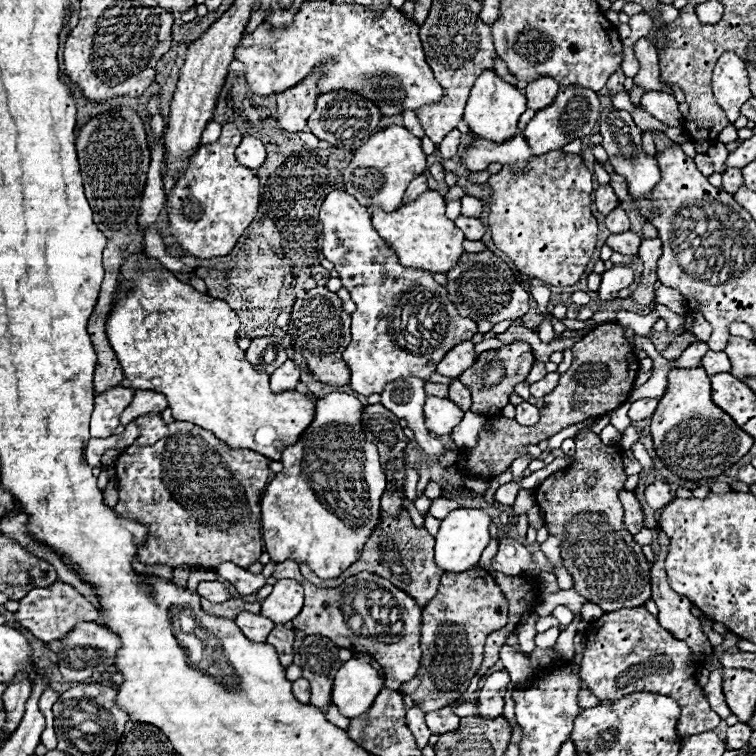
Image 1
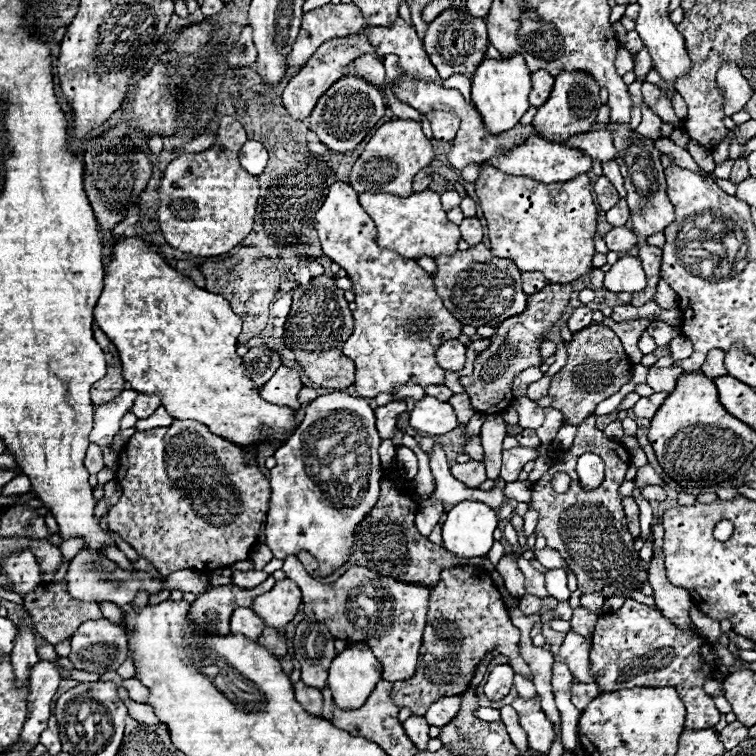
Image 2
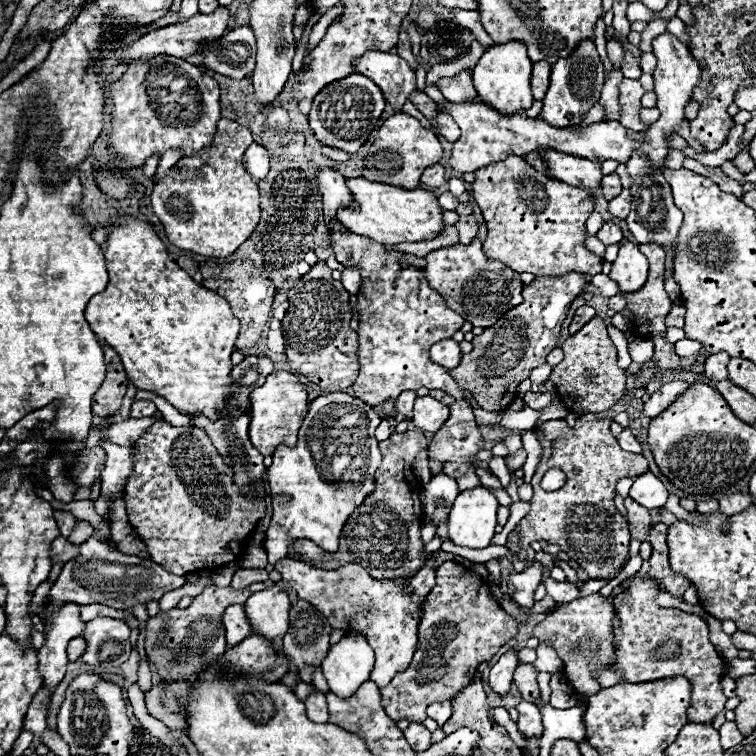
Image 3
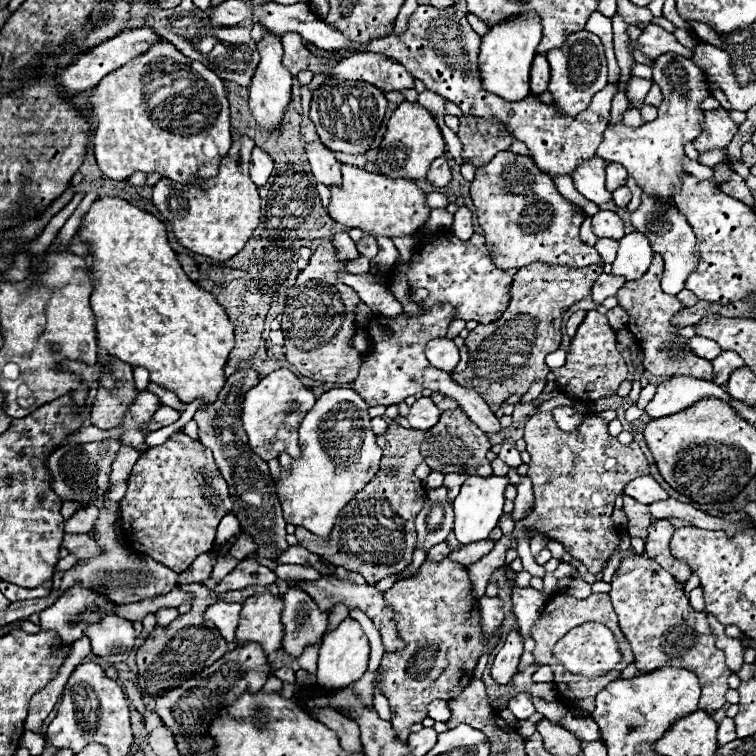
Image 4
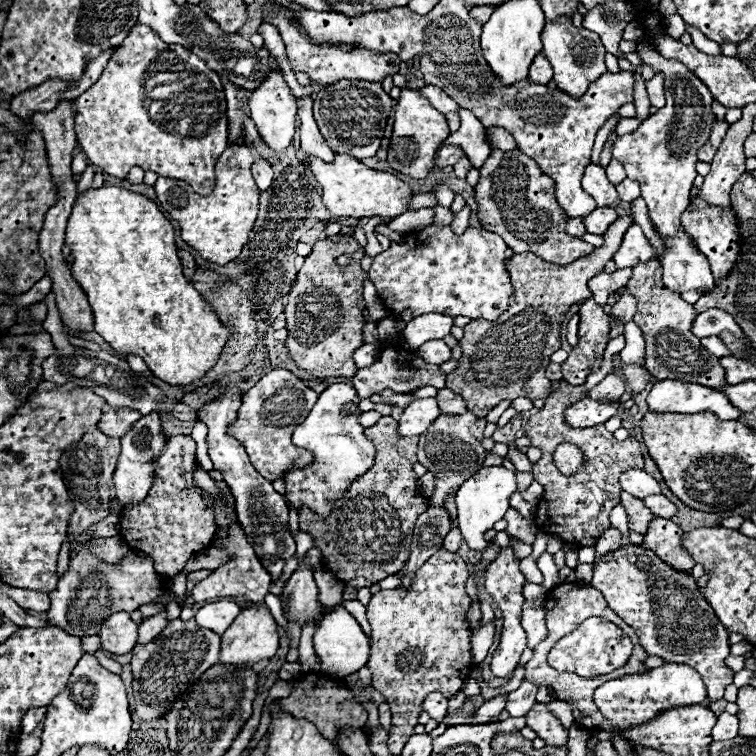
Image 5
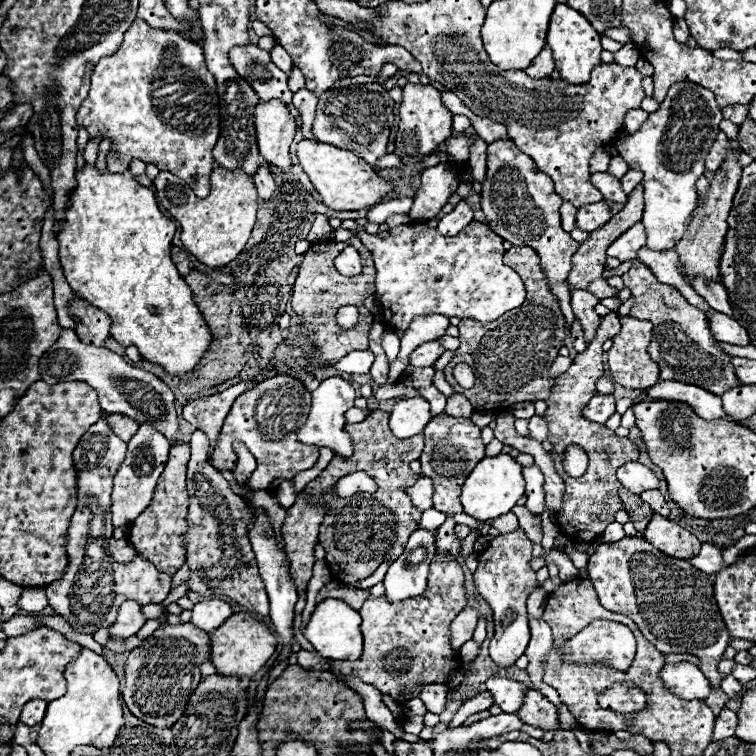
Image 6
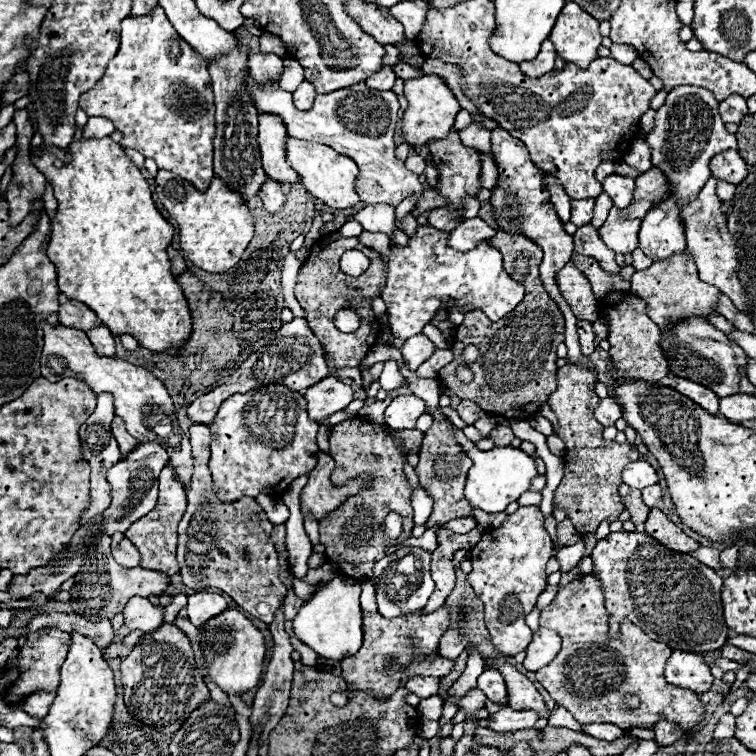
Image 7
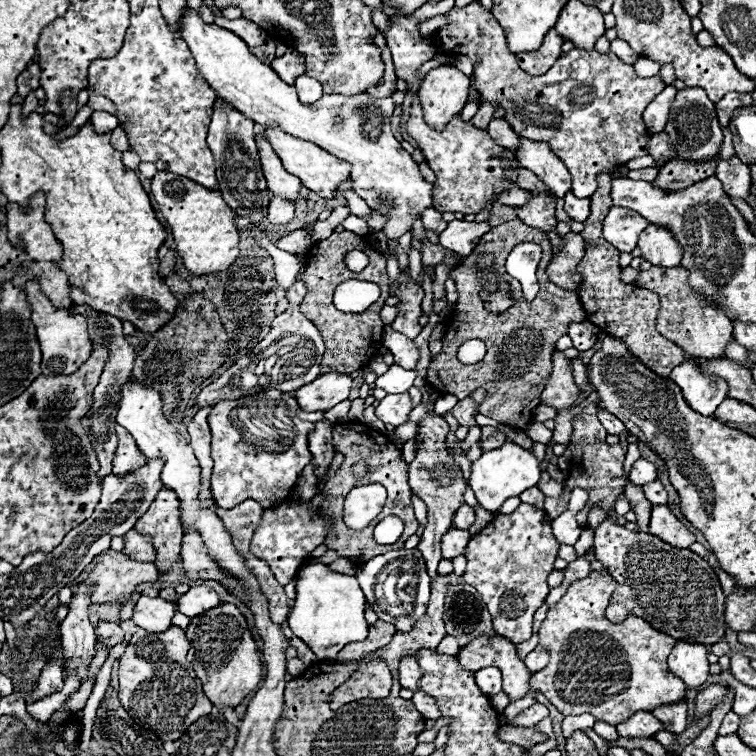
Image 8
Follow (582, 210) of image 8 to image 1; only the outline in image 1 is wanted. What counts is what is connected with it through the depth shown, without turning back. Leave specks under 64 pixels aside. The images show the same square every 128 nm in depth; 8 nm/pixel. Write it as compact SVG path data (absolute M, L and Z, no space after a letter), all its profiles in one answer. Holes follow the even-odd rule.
M620 232L620 234L610 234L610 238L606 240L606 244L614 250L620 252L624 256L636 256L638 254L638 246L640 246L640 236L634 232Z

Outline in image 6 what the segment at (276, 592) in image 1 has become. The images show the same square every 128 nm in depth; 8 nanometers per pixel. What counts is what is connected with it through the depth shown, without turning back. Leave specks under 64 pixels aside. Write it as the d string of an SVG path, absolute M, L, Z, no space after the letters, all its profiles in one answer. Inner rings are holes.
M244 612L232 614L222 626L210 632L210 660L220 676L252 678L270 660L274 650L276 650L274 634L260 620Z

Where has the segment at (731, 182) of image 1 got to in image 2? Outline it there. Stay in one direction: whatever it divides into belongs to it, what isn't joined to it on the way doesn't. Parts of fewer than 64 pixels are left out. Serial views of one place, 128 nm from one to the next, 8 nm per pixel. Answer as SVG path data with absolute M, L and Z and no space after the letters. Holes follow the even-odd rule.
M740 158L740 160L736 160L734 162L734 166L732 166L732 174L730 174L730 182L740 182L740 180L744 180L748 176L748 162L744 160L744 158Z

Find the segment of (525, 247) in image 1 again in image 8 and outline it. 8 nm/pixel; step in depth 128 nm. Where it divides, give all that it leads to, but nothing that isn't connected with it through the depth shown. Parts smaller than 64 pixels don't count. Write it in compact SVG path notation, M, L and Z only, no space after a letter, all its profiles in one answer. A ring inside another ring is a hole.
M492 118L488 124L488 134L500 144L506 146L508 150L516 150L518 148L518 138L516 132L510 128L510 124L504 118ZM532 192L530 202L524 206L518 206L516 210L518 210L518 216L522 218L522 222L526 222L532 228L544 230L548 234L548 238L552 242L552 252L556 252L560 246L560 236L554 232L554 226L558 222L554 216L554 210L556 210L554 198L550 198L546 194ZM580 356L572 358L572 366L574 366L574 382L576 382L580 394L586 394L586 388L588 388L588 382L586 382L586 366L582 364Z

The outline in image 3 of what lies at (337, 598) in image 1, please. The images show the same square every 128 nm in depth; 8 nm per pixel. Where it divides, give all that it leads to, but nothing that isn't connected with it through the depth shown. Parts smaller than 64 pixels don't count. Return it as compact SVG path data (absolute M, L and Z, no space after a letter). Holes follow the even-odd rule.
M432 554L422 566L422 570L418 570L416 576L412 576L410 582L402 588L394 586L392 580L374 580L358 564L346 564L338 570L320 570L298 560L284 558L274 568L282 574L282 580L286 580L298 592L300 598L316 606L326 616L332 628L342 628L344 632L358 630L366 636L366 640L376 652L376 664L370 680L376 682L378 688L384 688L394 678L394 674L406 670L408 662L414 656L418 642L420 604L428 594L430 586L434 586L436 582L434 564L436 556ZM410 592L412 596L408 596Z

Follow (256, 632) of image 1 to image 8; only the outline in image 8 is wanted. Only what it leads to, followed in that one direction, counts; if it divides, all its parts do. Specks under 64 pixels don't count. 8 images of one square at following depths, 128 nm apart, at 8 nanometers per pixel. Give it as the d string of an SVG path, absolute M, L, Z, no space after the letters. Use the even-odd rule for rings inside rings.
M194 586L190 588L184 596L180 596L178 600L178 610L182 614L186 614L188 618L194 618L214 606L218 606L220 600L218 600L218 594L208 588L208 586Z

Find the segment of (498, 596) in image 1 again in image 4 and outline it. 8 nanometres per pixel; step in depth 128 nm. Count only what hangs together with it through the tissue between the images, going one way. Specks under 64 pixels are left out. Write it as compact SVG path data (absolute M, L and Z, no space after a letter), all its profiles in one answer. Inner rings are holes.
M450 558L440 562L424 560L420 572L396 582L384 592L384 600L394 610L396 630L406 646L384 654L378 668L380 692L390 702L396 736L406 742L410 726L426 718L426 702L430 702L430 698L458 698L470 684L478 658L492 652L500 638L500 630L490 644L484 644L478 600L470 592L468 570ZM532 698L532 702L534 702L534 706L536 706L536 712L540 712L540 714L544 714L546 718L550 718L552 722L560 722L562 718L564 718L564 714L566 714L566 706L562 706L562 704L558 704L558 702L544 702L542 698Z

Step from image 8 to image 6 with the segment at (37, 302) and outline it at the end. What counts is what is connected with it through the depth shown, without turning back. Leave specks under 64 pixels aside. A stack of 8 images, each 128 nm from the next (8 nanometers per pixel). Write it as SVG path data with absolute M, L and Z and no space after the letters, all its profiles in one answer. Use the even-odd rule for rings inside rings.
M64 328L58 342L50 346L50 350L46 350L40 358L40 376L48 384L74 380L88 382L98 392L102 410L110 414L124 414L136 420L138 424L150 422L158 432L162 432L168 438L170 444L178 442L178 414L174 408L172 390L152 372L140 370L124 362L120 354L80 342L78 334L70 328Z

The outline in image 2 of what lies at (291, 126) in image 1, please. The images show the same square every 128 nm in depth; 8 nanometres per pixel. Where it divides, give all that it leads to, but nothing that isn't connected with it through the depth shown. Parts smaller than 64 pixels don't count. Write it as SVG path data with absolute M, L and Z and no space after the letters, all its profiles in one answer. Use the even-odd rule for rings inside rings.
M366 30L358 32L358 34L350 34L350 36L344 36L344 38L332 38L328 42L324 42L310 58L308 62L300 68L300 72L288 82L288 86L284 88L282 92L282 102L286 106L286 110L298 118L298 120L304 120L306 116L310 116L310 110L316 106L318 98L338 80L338 78L344 78L346 72L348 72L348 66L364 56L364 54L372 54L376 48L368 42L368 36L366 36Z

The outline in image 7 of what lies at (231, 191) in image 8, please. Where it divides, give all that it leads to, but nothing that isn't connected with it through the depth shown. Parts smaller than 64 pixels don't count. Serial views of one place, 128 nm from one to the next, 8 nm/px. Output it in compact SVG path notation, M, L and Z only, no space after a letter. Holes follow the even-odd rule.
M238 44L232 54L218 58L218 62L210 62L208 70L212 76L214 88L214 106L216 106L216 134L214 134L214 172L218 178L228 184L230 190L238 192L246 202L258 196L258 190L266 182L266 174L260 166L260 148L256 142L258 134L258 112L250 102L248 90L242 82L246 76L248 62L248 46Z

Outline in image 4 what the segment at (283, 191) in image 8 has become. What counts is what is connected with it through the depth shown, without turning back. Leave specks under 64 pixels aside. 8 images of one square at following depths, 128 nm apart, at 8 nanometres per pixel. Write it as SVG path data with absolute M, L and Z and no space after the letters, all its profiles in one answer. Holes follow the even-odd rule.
M264 34L264 38L258 42L258 50L260 50L260 66L252 78L252 84L248 86L250 92L248 102L252 116L264 130L278 130L292 98L292 74L282 64L284 50L276 34Z

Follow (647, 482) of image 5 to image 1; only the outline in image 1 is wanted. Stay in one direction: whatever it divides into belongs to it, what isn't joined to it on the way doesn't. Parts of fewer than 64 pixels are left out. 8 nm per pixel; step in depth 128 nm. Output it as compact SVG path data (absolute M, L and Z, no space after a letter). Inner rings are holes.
M656 480L644 490L644 498L646 498L648 506L656 512L656 510L660 510L662 506L666 506L670 502L670 488L668 488L666 482Z

